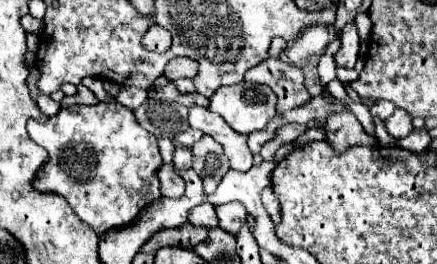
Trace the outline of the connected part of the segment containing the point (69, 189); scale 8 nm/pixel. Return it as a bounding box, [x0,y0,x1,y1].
[28,101,162,235]

